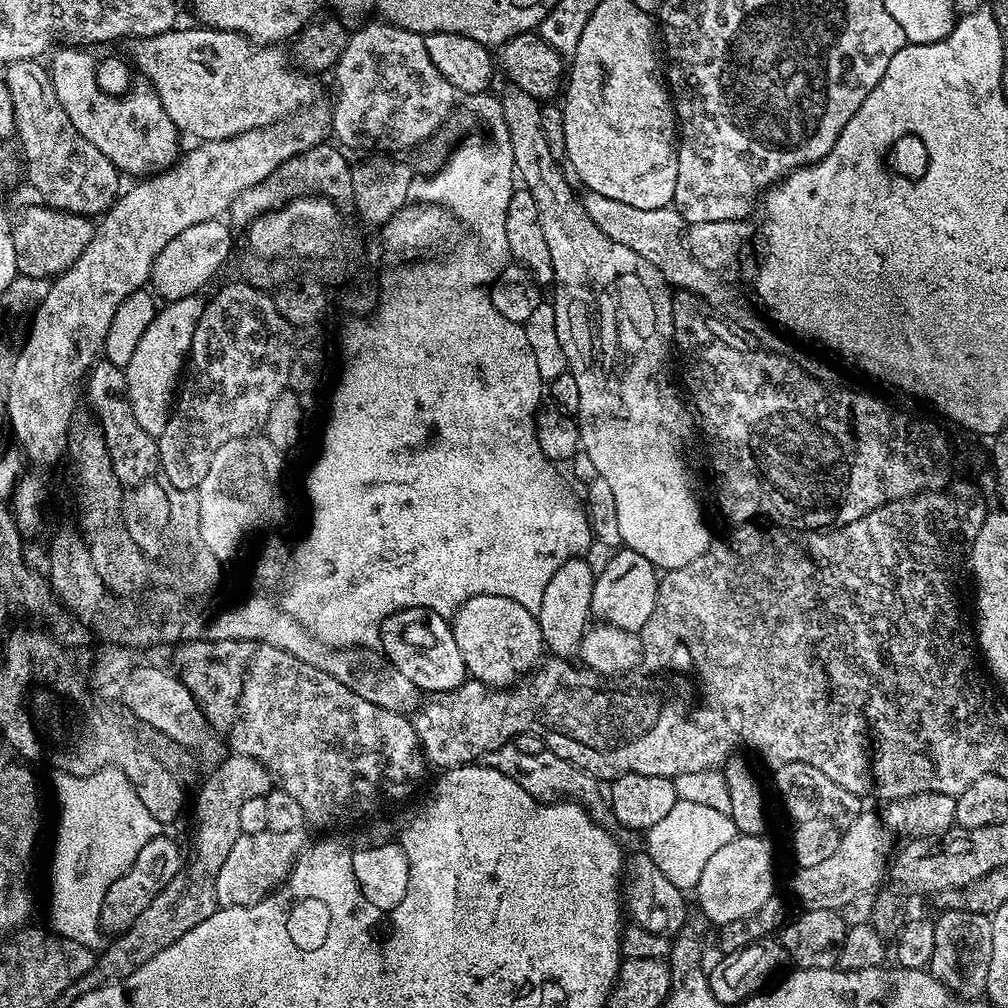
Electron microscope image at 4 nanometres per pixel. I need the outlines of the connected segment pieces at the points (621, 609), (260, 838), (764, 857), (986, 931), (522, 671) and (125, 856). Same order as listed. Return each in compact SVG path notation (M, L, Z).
M621 547L613 551L612 556L595 573L593 582L593 598L590 600L591 615L601 624L626 632L639 633L646 626L646 618L654 614L656 591L660 585L658 569L642 554Z
M282 830L281 832L263 832L262 834L241 834L234 850L226 858L222 871L218 873L218 902L222 908L234 906L254 906L272 895L292 874L296 861L309 847L307 831Z
M738 834L730 842L726 842L722 850L717 850L710 862L706 862L702 878L698 878L698 886L694 889L694 897L696 896L696 904L700 907L699 915L709 925L712 923L713 926L719 926L726 922L742 920L754 910L758 910L758 906L762 906L762 902L766 902L774 894L772 844L764 839L763 835Z
M944 910L939 913L940 917L935 917L932 929L934 930L934 946L932 947L932 957L927 967L938 982L946 985L949 992L954 996L961 997L965 1000L975 1000L985 995L984 987L986 986L986 974L990 974L990 954L992 953L992 921L987 915L981 912L970 912L967 910Z
M475 596L456 611L450 623L469 677L481 680L490 688L515 684L541 663L546 652L537 613L526 610L514 598Z
M106 767L89 776L56 772L53 777L56 829L52 832L52 865L48 868L47 927L57 936L100 950L106 944L106 933L100 927L102 898L134 866L142 848L161 835L162 825L146 810L120 768Z

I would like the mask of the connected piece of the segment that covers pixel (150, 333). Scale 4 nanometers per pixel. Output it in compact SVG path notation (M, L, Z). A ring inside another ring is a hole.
M193 295L165 303L165 308L161 307L150 322L146 334L142 334L142 342L138 342L138 350L134 350L134 358L128 363L128 401L132 404L134 418L138 418L138 426L151 436L159 438L163 435L168 418L173 415L172 395L176 392L176 379L183 368L185 371L194 330L205 306L205 301L200 299L199 295Z

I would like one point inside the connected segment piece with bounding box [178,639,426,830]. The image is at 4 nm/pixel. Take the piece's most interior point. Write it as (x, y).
(343, 759)

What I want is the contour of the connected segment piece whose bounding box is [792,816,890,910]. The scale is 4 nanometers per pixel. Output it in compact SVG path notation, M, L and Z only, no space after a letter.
M860 816L831 845L832 852L825 851L821 860L808 864L792 880L792 892L804 903L814 908L839 909L847 896L856 896L867 888L875 889L880 875L886 872L886 857L889 855L888 840L883 836L881 825L872 816Z

